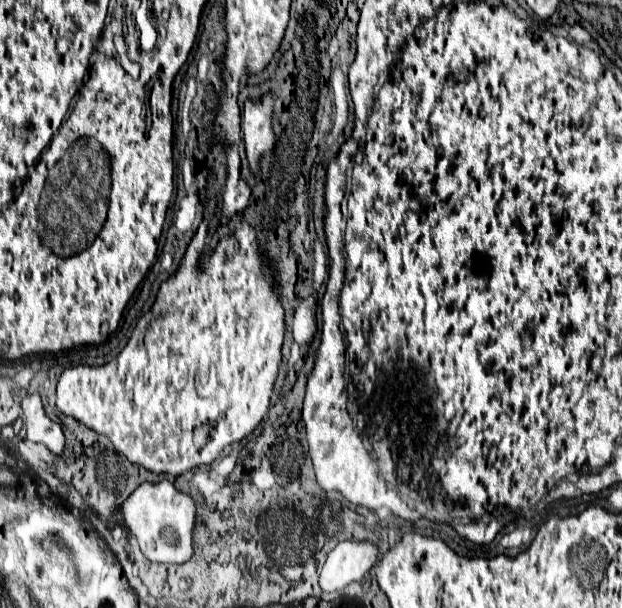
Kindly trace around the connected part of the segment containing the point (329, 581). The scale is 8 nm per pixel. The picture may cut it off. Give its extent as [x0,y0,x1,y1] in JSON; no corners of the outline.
[321,542,379,592]

